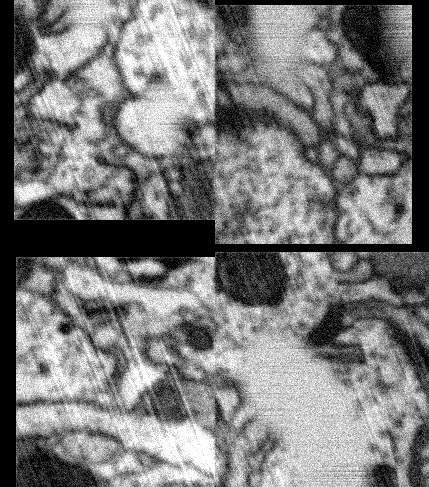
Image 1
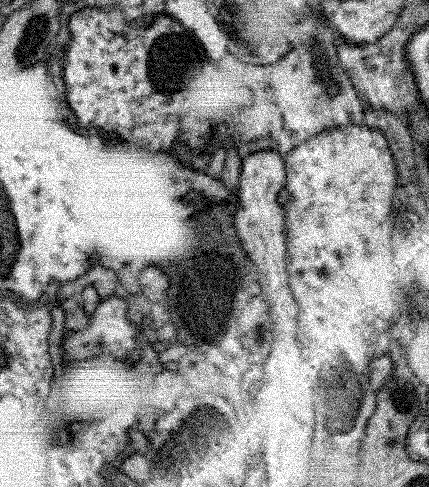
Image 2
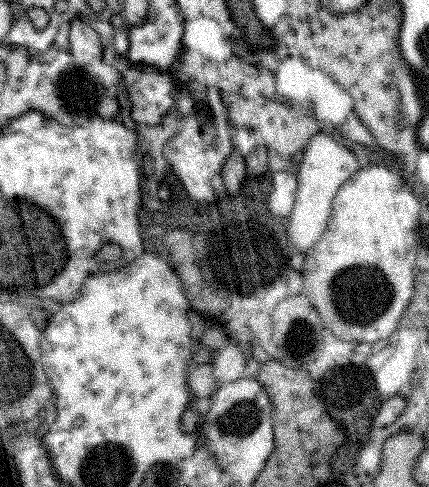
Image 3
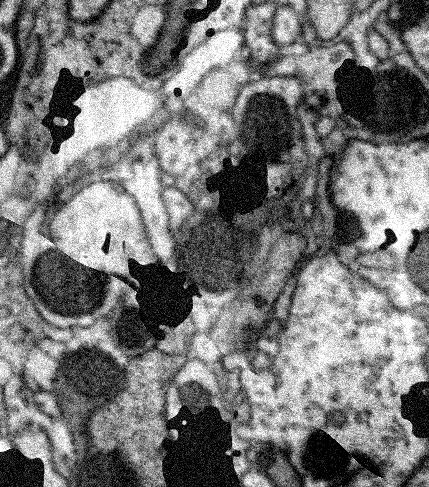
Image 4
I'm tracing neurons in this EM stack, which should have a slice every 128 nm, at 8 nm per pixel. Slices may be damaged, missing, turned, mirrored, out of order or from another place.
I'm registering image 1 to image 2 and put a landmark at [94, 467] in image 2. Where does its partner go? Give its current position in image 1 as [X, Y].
[379, 133]

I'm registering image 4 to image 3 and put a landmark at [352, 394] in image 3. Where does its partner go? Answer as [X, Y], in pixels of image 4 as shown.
[82, 379]

